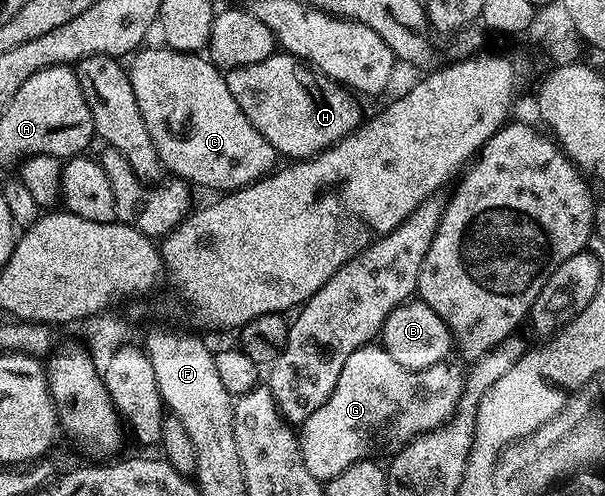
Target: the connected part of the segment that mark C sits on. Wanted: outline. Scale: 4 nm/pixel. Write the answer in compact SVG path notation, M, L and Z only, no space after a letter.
M165 45L149 47L139 50L129 60L128 70L132 93L136 93L136 105L140 105L144 125L148 125L148 137L152 137L152 145L156 145L156 153L160 153L163 168L171 176L195 188L211 187L214 193L229 193L266 178L279 166L278 150L268 145L252 121L244 117L240 105L236 105L236 97L228 93L225 74L209 58L189 51L172 51Z

